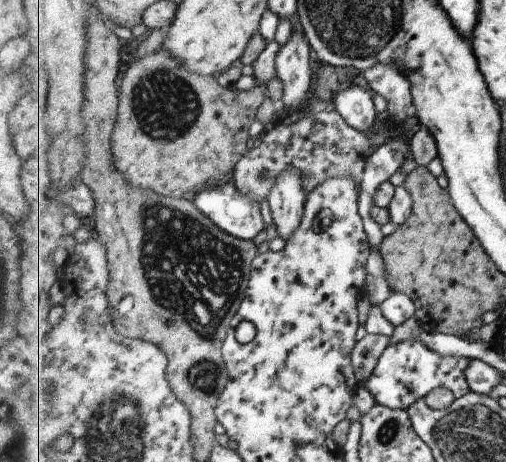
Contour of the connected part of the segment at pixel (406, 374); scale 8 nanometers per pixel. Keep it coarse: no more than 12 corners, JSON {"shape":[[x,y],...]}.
{"shape":[[418,338],[383,351],[367,379],[376,404],[407,410],[441,387],[471,391],[467,357]]}

